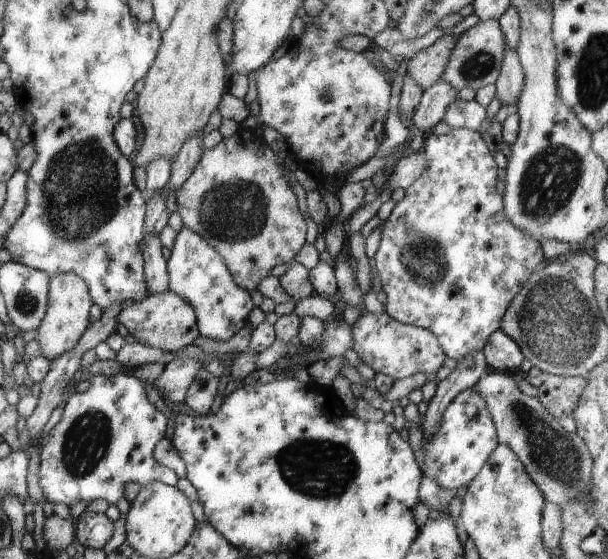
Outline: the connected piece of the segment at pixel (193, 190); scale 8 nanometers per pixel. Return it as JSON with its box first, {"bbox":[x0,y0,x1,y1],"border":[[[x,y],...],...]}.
{"bbox":[175,125,307,291],"border":[[[240,125],[229,139],[223,138],[213,149],[205,149],[194,174],[175,193],[177,212],[183,220],[183,227],[197,232],[219,253],[230,275],[246,291],[257,291],[257,287],[271,275],[275,266],[287,264],[307,243],[307,221],[299,213],[297,195],[293,193],[280,162],[280,158],[264,141],[261,128]]]}

